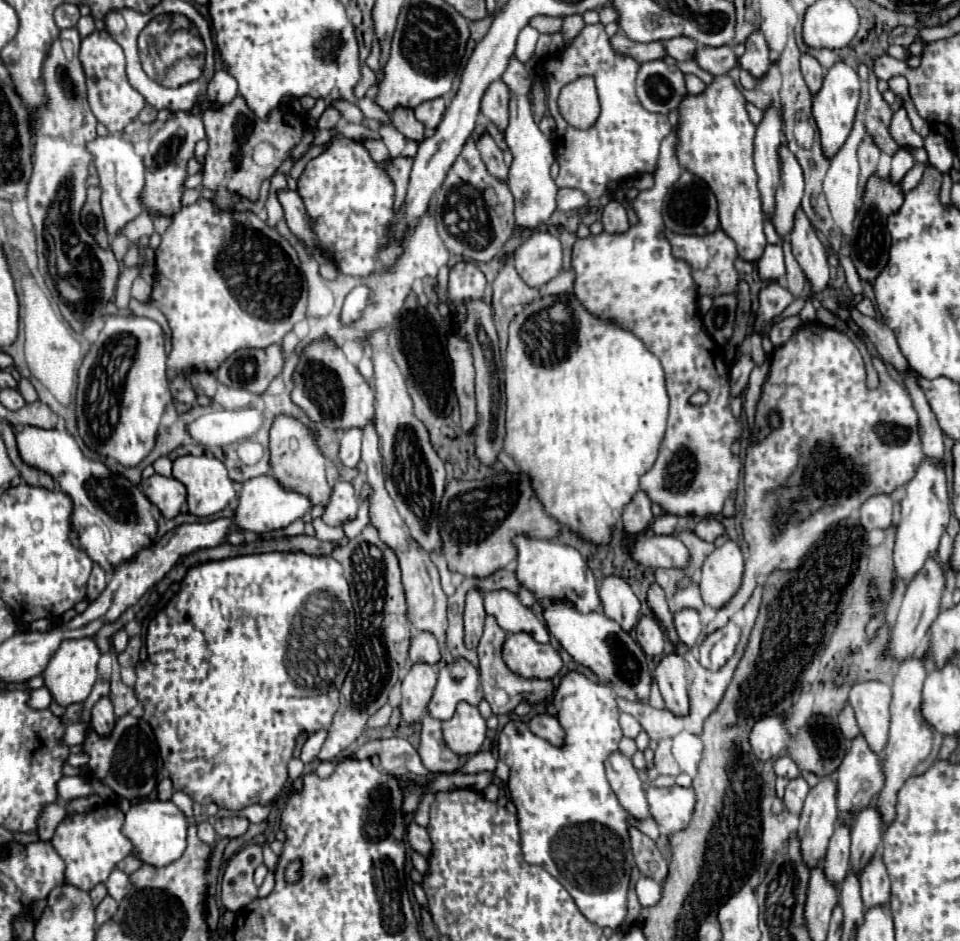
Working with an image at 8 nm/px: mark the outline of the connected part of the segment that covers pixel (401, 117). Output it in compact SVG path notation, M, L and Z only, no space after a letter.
M395 107L395 111L391 113L391 121L393 125L407 137L407 139L415 139L415 141L423 141L423 123L419 123L413 115L411 109L407 107Z

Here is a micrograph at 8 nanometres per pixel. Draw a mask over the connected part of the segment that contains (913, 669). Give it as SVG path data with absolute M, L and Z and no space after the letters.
M911 657L905 659L899 667L899 673L893 681L893 701L891 701L891 731L889 731L889 743L883 749L883 775L885 785L875 799L875 805L879 805L879 813L883 813L883 827L887 827L895 819L895 803L897 793L905 785L907 777L919 775L927 771L927 767L935 761L935 753L943 741L943 737L923 719L921 715L921 689L923 681L929 673L929 661L923 657Z

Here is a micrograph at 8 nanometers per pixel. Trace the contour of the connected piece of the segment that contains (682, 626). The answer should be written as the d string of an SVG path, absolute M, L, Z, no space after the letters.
M683 609L675 613L675 627L679 633L679 639L693 649L693 645L701 639L701 623L699 623L699 613L693 609Z

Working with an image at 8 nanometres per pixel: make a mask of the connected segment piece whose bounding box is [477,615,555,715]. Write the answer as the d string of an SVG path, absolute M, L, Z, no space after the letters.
M487 615L485 631L483 631L481 643L477 647L477 655L479 655L479 673L481 673L481 687L483 687L483 693L485 693L485 701L491 705L491 709L493 709L495 715L513 711L521 701L545 703L545 701L549 701L553 697L553 691L555 691L555 687L553 687L551 681L523 679L523 677L515 675L515 673L511 673L507 669L507 665L501 659L501 647L503 647L505 637L507 637L507 633L497 625L495 617Z

